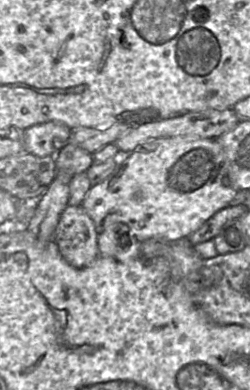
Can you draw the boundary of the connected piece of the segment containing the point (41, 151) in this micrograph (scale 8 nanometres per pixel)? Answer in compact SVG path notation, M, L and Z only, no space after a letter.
M48 121L25 129L25 153L38 157L55 156L68 142L72 129L58 121Z

